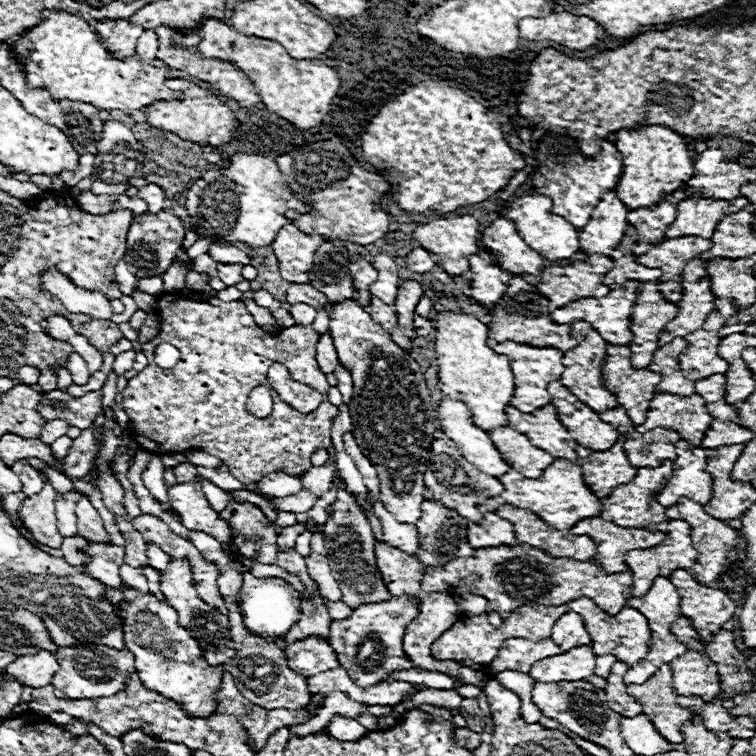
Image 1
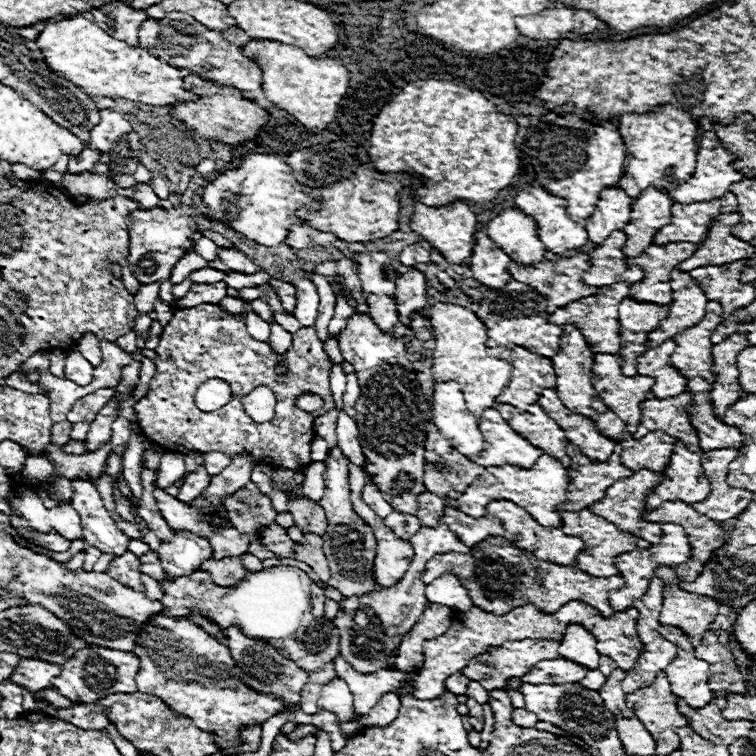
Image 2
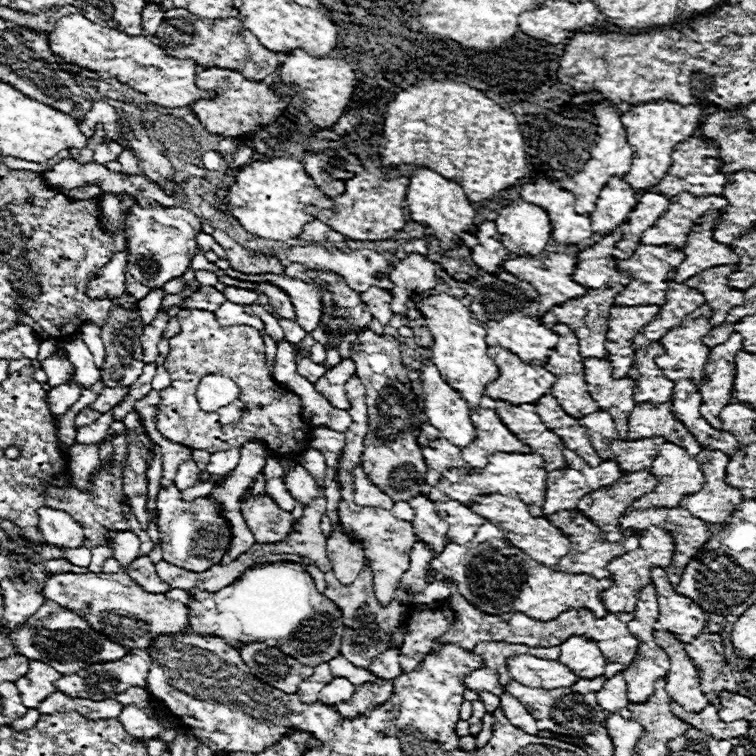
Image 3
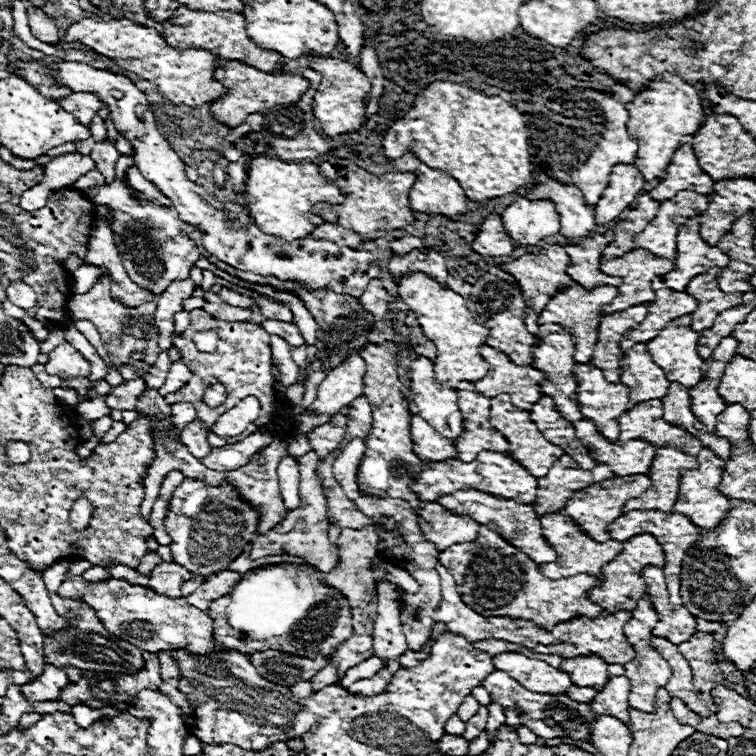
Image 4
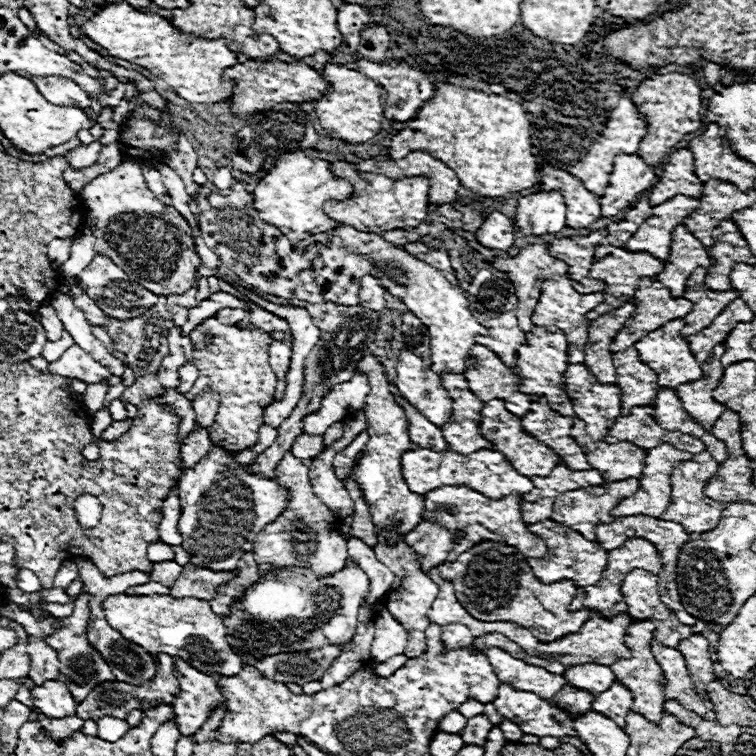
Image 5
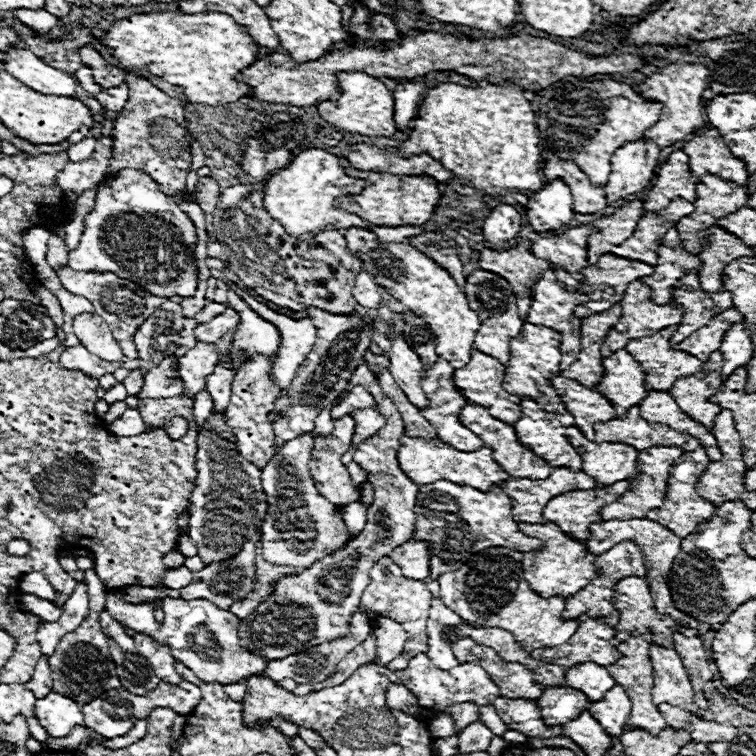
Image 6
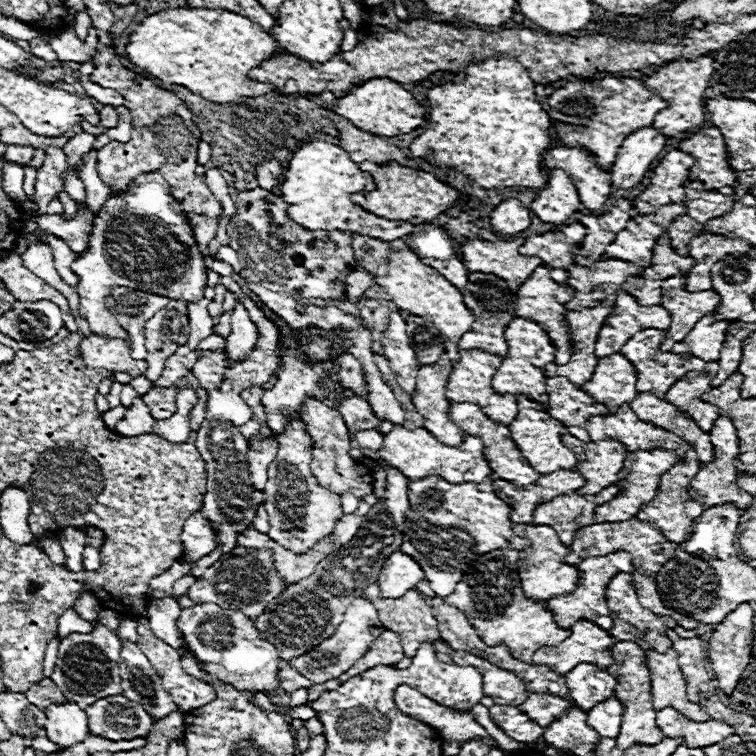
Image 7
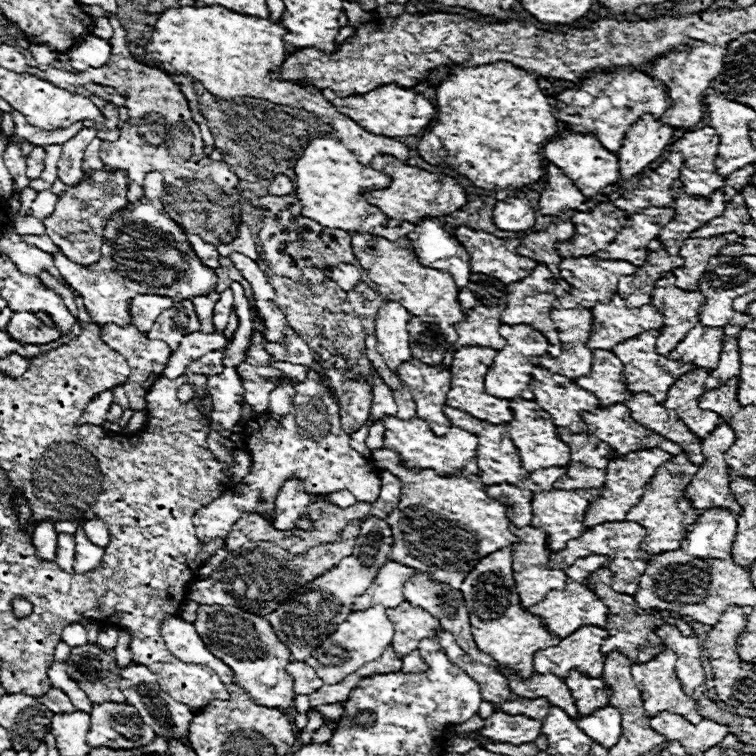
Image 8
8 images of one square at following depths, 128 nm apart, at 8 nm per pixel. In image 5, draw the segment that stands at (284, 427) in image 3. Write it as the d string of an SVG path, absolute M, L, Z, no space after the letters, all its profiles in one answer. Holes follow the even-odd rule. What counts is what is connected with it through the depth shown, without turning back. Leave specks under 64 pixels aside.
M216 318L204 320L190 332L190 336L196 346L194 366L200 370L200 376L186 396L194 398L206 388L218 392L222 396L222 406L210 426L212 440L220 440L220 444L232 452L250 448L252 436L256 436L258 428L264 424L264 408L274 402L276 394L278 378L268 364L268 346L272 344L272 338L260 330L240 330L236 326L220 324ZM206 334L214 336L210 344L206 344Z

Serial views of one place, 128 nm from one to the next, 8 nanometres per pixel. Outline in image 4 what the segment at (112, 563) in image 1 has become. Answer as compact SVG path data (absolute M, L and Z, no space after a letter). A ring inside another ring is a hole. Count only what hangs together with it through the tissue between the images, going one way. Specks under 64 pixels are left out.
M164 562L160 566L154 568L152 576L150 576L150 588L154 592L160 592L164 596L170 598L182 597L182 584L186 580L190 580L194 576L194 572L188 572L186 568L180 568L180 564L176 562Z

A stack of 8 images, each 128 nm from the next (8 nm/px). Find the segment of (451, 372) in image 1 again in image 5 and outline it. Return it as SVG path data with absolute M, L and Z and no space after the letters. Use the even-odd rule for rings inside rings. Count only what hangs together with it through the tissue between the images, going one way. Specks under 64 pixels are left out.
M338 226L334 230L336 236L342 238L344 246L350 252L366 254L374 260L374 264L380 268L380 284L396 298L400 298L408 310L418 316L422 324L428 328L430 348L432 348L432 370L436 374L452 372L462 374L466 368L466 354L474 344L476 334L488 334L488 328L480 326L478 320L468 310L468 300L464 292L458 286L452 286L446 276L432 268L430 264L424 264L416 256L408 254L404 248L388 244L380 236L372 232L360 232L352 226Z

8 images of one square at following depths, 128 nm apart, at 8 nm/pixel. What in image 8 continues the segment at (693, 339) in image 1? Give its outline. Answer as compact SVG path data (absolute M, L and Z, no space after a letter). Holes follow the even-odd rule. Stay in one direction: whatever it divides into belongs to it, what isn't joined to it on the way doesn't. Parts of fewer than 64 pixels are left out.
M649 330L636 336L636 338L632 338L632 340L624 340L624 344L616 344L616 348L612 348L612 352L624 364L624 376L626 376L628 392L632 392L632 394L648 392L650 396L654 396L662 404L666 400L666 392L670 390L674 380L680 378L682 374L686 374L688 370L692 370L694 364L684 364L680 360L670 360L666 356L656 354L656 338L659 335L659 330Z

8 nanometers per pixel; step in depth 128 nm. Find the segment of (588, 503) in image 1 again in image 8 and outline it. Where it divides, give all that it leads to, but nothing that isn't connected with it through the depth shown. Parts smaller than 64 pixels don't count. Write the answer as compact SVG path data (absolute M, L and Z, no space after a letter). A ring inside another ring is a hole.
M384 416L382 422L386 426L384 448L398 452L408 468L430 468L436 470L440 476L468 476L478 472L478 464L476 464L478 438L474 434L452 426L444 436L436 436L428 428L428 424L418 416L414 416L412 420Z

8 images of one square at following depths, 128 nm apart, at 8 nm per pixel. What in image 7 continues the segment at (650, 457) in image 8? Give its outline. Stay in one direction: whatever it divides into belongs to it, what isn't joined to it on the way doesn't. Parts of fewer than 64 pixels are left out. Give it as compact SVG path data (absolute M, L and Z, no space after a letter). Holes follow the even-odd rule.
M652 448L652 450L638 450L630 452L628 460L624 460L624 472L620 472L620 492L616 498L612 498L608 504L596 506L594 518L596 522L624 522L636 516L642 504L648 504L658 490L660 476L672 468L678 462L678 456L672 450L662 450L662 448Z

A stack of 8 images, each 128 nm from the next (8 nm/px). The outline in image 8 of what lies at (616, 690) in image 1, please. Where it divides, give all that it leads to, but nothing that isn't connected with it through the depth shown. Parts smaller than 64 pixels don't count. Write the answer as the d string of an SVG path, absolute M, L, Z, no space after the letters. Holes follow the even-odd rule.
M604 706L590 716L580 718L578 724L586 732L586 736L592 736L592 740L606 750L610 750L622 736L622 716L620 710L612 706Z

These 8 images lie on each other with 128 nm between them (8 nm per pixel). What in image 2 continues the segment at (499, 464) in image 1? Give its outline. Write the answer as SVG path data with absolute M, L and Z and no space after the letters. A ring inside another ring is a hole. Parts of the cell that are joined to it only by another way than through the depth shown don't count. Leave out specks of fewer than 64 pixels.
M436 382L432 396L432 422L464 456L476 456L484 446L484 436L472 412L466 410L464 392L456 382Z

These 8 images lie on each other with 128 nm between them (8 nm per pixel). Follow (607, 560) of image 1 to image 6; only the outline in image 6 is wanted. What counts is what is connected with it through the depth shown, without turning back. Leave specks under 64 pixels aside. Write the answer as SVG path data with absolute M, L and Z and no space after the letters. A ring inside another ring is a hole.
M546 522L546 524L518 524L520 532L524 532L526 536L534 536L538 538L544 548L540 548L540 552L528 552L528 556L522 558L522 568L524 568L524 578L528 580L530 588L534 592L538 592L540 596L572 596L576 594L580 588L584 588L586 584L592 582L592 578L596 576L596 568L594 568L594 556L586 554L586 546L578 540L570 540L556 524Z

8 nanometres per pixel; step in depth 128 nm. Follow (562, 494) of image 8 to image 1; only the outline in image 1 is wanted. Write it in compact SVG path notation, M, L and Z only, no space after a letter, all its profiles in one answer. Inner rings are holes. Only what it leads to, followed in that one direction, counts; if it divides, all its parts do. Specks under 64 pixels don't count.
M664 462L662 466L656 468L638 468L630 484L614 488L612 496L604 498L604 510L600 512L600 518L614 522L616 526L622 528L652 528L656 532L666 532L668 530L666 508L654 500L654 494L658 494L670 478L672 478L672 462Z

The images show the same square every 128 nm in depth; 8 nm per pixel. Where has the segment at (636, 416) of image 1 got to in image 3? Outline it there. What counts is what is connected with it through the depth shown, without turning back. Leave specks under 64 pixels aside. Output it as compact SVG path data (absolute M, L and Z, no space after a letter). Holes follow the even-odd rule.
M586 358L584 360L584 378L588 384L588 392L592 400L602 410L616 408L620 412L612 414L616 420L616 432L620 438L628 436L628 416L634 410L634 394L630 378L612 378L612 366L604 358Z

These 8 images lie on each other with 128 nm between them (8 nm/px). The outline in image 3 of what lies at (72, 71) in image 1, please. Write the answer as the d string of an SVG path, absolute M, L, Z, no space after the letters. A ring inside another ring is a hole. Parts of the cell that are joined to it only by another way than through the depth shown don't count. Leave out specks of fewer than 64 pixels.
M82 14L60 18L54 30L50 32L48 46L54 54L62 56L72 66L88 68L92 72L98 72L102 78L104 76L118 78L122 84L128 84L134 90L146 94L152 104L160 104L166 108L182 108L182 106L190 106L196 100L216 96L216 92L200 90L196 86L196 74L198 74L196 62L172 58L164 54L160 46L152 44L148 36L130 36L122 30L98 26Z

